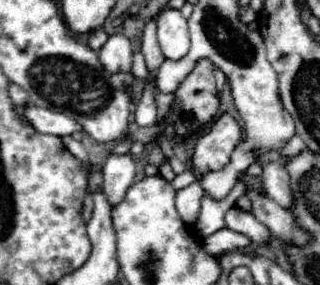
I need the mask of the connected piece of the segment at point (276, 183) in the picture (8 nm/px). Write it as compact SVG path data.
M275 161L263 163L263 173L261 173L261 183L263 183L263 191L267 195L271 195L281 207L291 207L291 189L287 183L287 171L283 171L283 167Z

